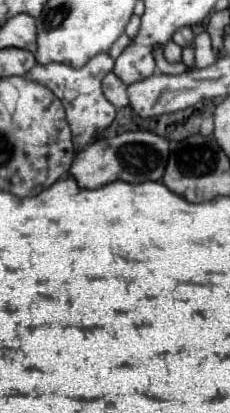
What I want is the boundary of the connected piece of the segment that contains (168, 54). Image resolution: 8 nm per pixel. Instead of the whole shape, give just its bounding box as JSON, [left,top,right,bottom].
[164,41,182,63]

